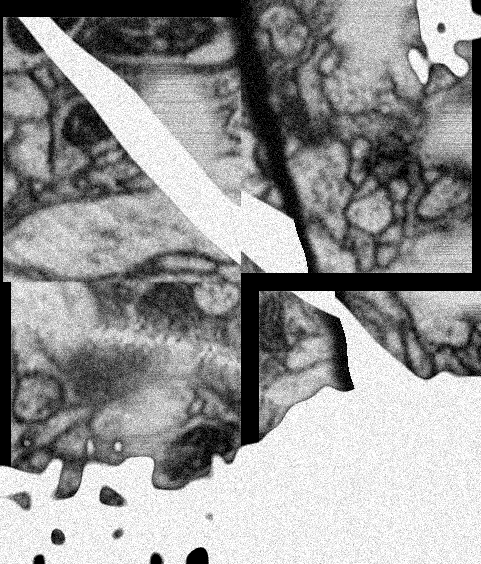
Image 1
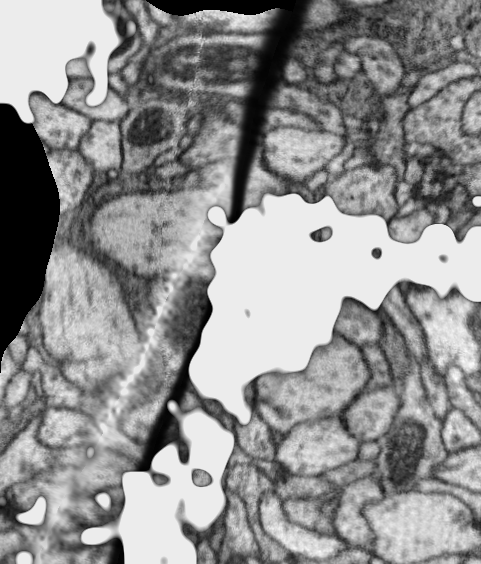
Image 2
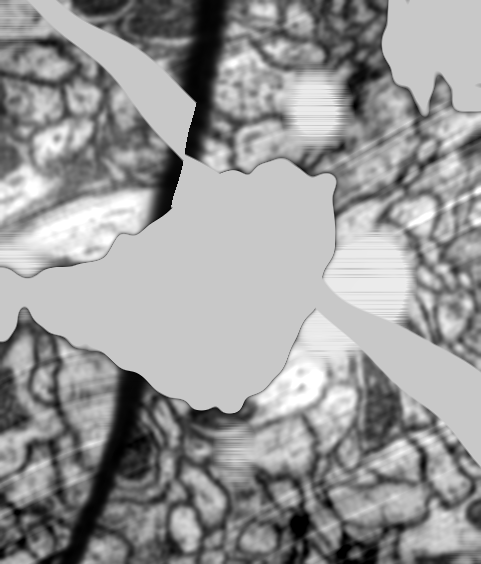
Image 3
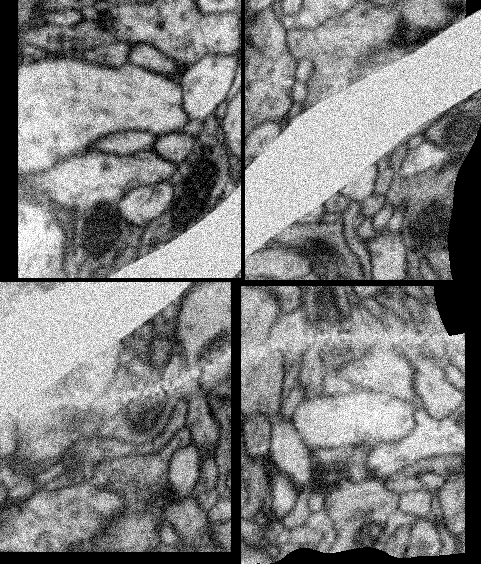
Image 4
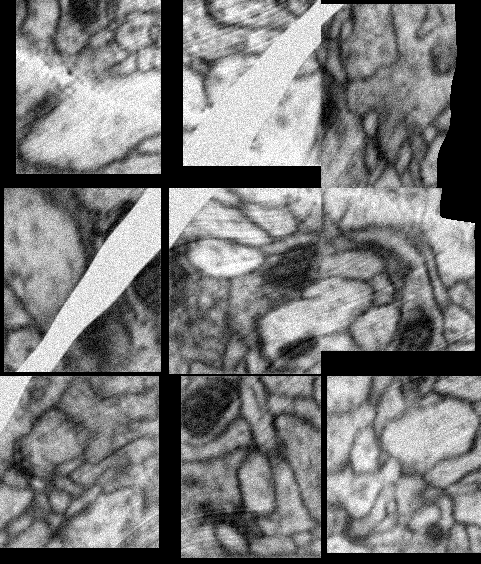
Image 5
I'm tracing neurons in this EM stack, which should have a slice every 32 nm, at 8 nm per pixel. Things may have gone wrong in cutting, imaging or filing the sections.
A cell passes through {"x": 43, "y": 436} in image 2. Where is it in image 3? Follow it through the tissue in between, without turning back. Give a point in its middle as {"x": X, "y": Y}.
{"x": 44, "y": 383}

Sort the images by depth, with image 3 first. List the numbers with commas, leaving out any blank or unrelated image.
3, 4, 5, 1, 2

